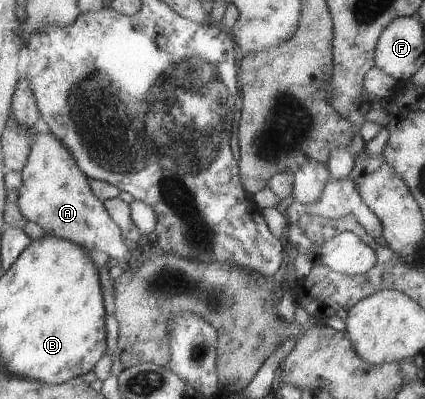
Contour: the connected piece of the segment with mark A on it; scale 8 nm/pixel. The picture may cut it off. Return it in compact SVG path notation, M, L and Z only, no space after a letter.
M52 131L38 133L35 137L27 165L22 171L24 182L18 189L20 193L18 202L23 215L29 222L35 222L45 229L47 235L77 242L90 252L103 251L126 266L130 262L132 251L127 249L122 229L107 211L104 201L101 201L92 190L91 178L83 173L70 149L65 147L65 144Z

